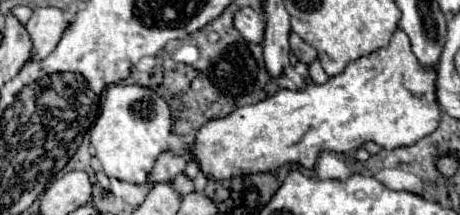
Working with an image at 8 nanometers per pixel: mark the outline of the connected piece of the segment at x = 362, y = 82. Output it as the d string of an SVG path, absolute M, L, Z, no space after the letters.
M397 30L389 48L381 48L377 54L367 54L351 62L339 76L329 78L325 84L309 84L305 90L281 90L257 104L241 106L225 118L209 120L195 134L191 146L191 162L197 162L201 172L209 180L229 180L249 174L269 174L283 164L301 164L307 170L315 168L319 152L331 150L347 154L367 142L375 142L381 148L411 146L423 136L431 134L439 126L441 108L435 98L435 70L421 68L411 52L409 38Z

